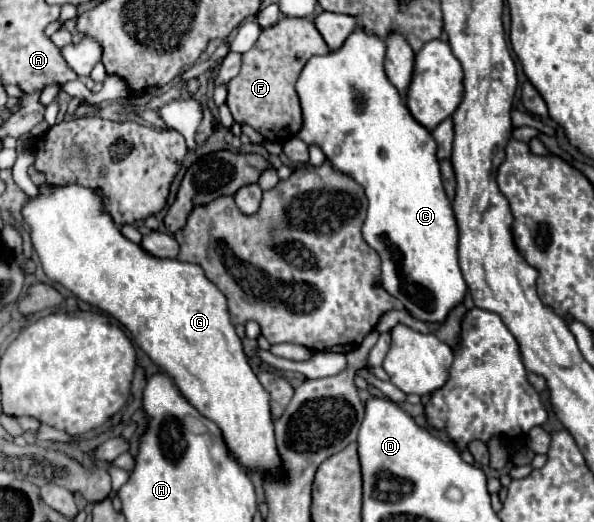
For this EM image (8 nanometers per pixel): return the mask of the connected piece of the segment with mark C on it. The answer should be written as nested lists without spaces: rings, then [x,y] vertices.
[[[355,30],[341,50],[329,52],[327,56],[313,56],[297,80],[303,110],[303,128],[297,136],[307,144],[319,146],[335,170],[363,186],[369,206],[361,234],[381,260],[381,274],[375,286],[397,298],[415,320],[443,324],[449,312],[459,306],[467,294],[467,284],[463,282],[457,262],[457,224],[439,174],[437,142],[431,132],[411,116],[397,88],[387,80],[383,60],[385,42],[363,30]]]

